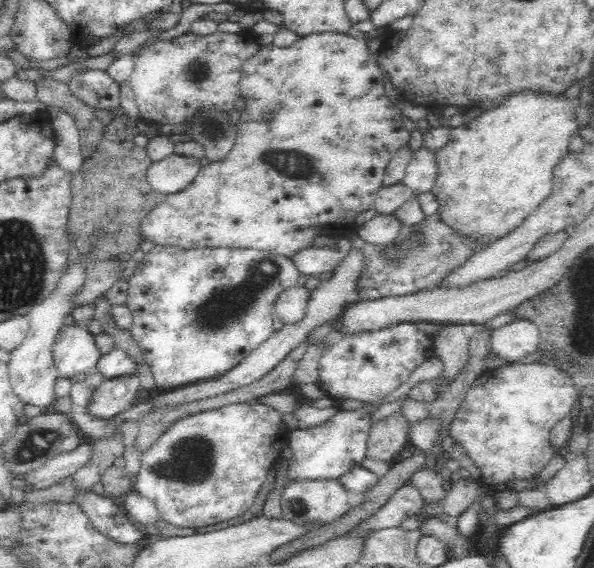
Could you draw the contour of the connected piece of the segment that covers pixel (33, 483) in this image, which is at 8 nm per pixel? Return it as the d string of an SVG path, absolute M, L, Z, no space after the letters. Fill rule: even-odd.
M79 444L72 451L60 451L47 459L42 465L31 469L24 475L23 481L30 489L44 489L58 483L63 477L73 473L87 463L91 445Z

